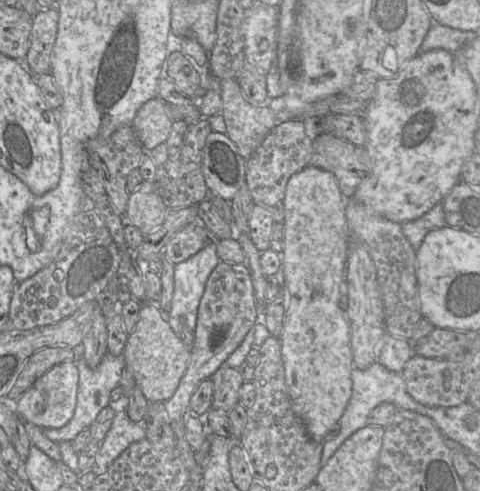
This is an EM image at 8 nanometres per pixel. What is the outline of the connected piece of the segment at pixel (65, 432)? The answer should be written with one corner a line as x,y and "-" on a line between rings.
107,352
101,363
94,369
91,369
87,365
84,358
79,358
76,362
76,366
79,372
79,382
77,403
73,417
63,427
44,429
45,436
56,443
60,443
62,441
72,441
79,432
89,428
96,420
100,411
110,404
111,391
120,384
122,370
125,367
125,358
123,354
113,356

